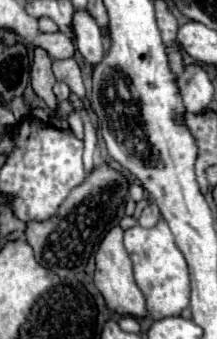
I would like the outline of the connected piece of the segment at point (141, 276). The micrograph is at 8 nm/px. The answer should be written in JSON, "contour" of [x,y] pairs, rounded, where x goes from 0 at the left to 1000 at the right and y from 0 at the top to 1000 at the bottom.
{"contour":[[[737,649],[710,673],[654,673],[627,661],[571,684],[571,726],[618,779],[627,838],[673,879],[682,938],[747,944],[774,932],[829,932],[839,914],[876,897],[876,820],[857,767],[802,720],[802,696],[774,661],[756,649]]]}

